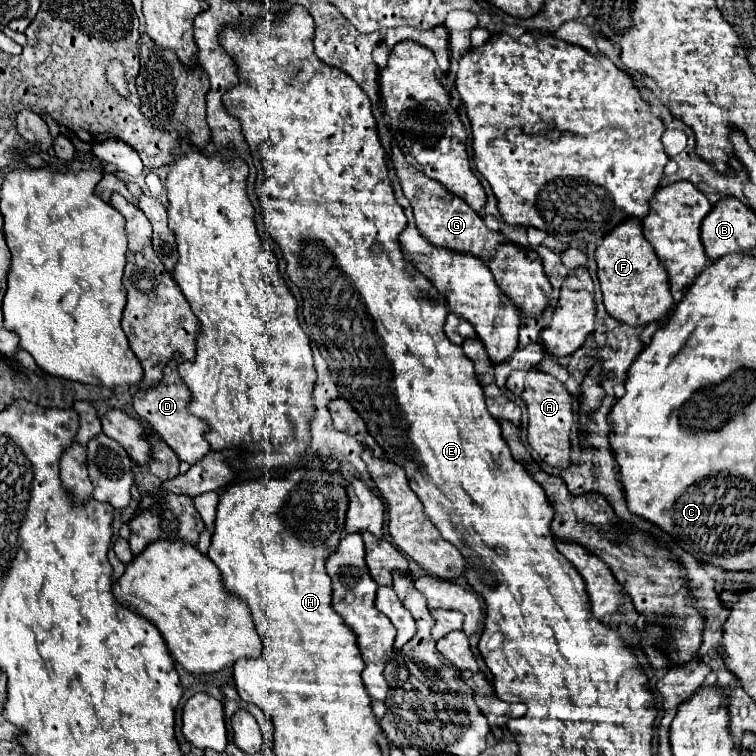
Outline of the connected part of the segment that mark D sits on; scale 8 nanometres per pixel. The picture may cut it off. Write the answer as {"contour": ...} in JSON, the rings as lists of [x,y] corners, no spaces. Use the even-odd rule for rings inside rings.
{"contour":[[[176,356],[166,364],[160,384],[152,390],[138,390],[134,394],[132,404],[138,416],[144,418],[162,436],[162,440],[176,452],[180,460],[188,464],[196,464],[210,452],[210,444],[204,438],[204,434],[208,432],[208,424],[188,410],[188,402],[190,402],[188,398],[190,398],[190,390],[178,376],[178,356]]]}

